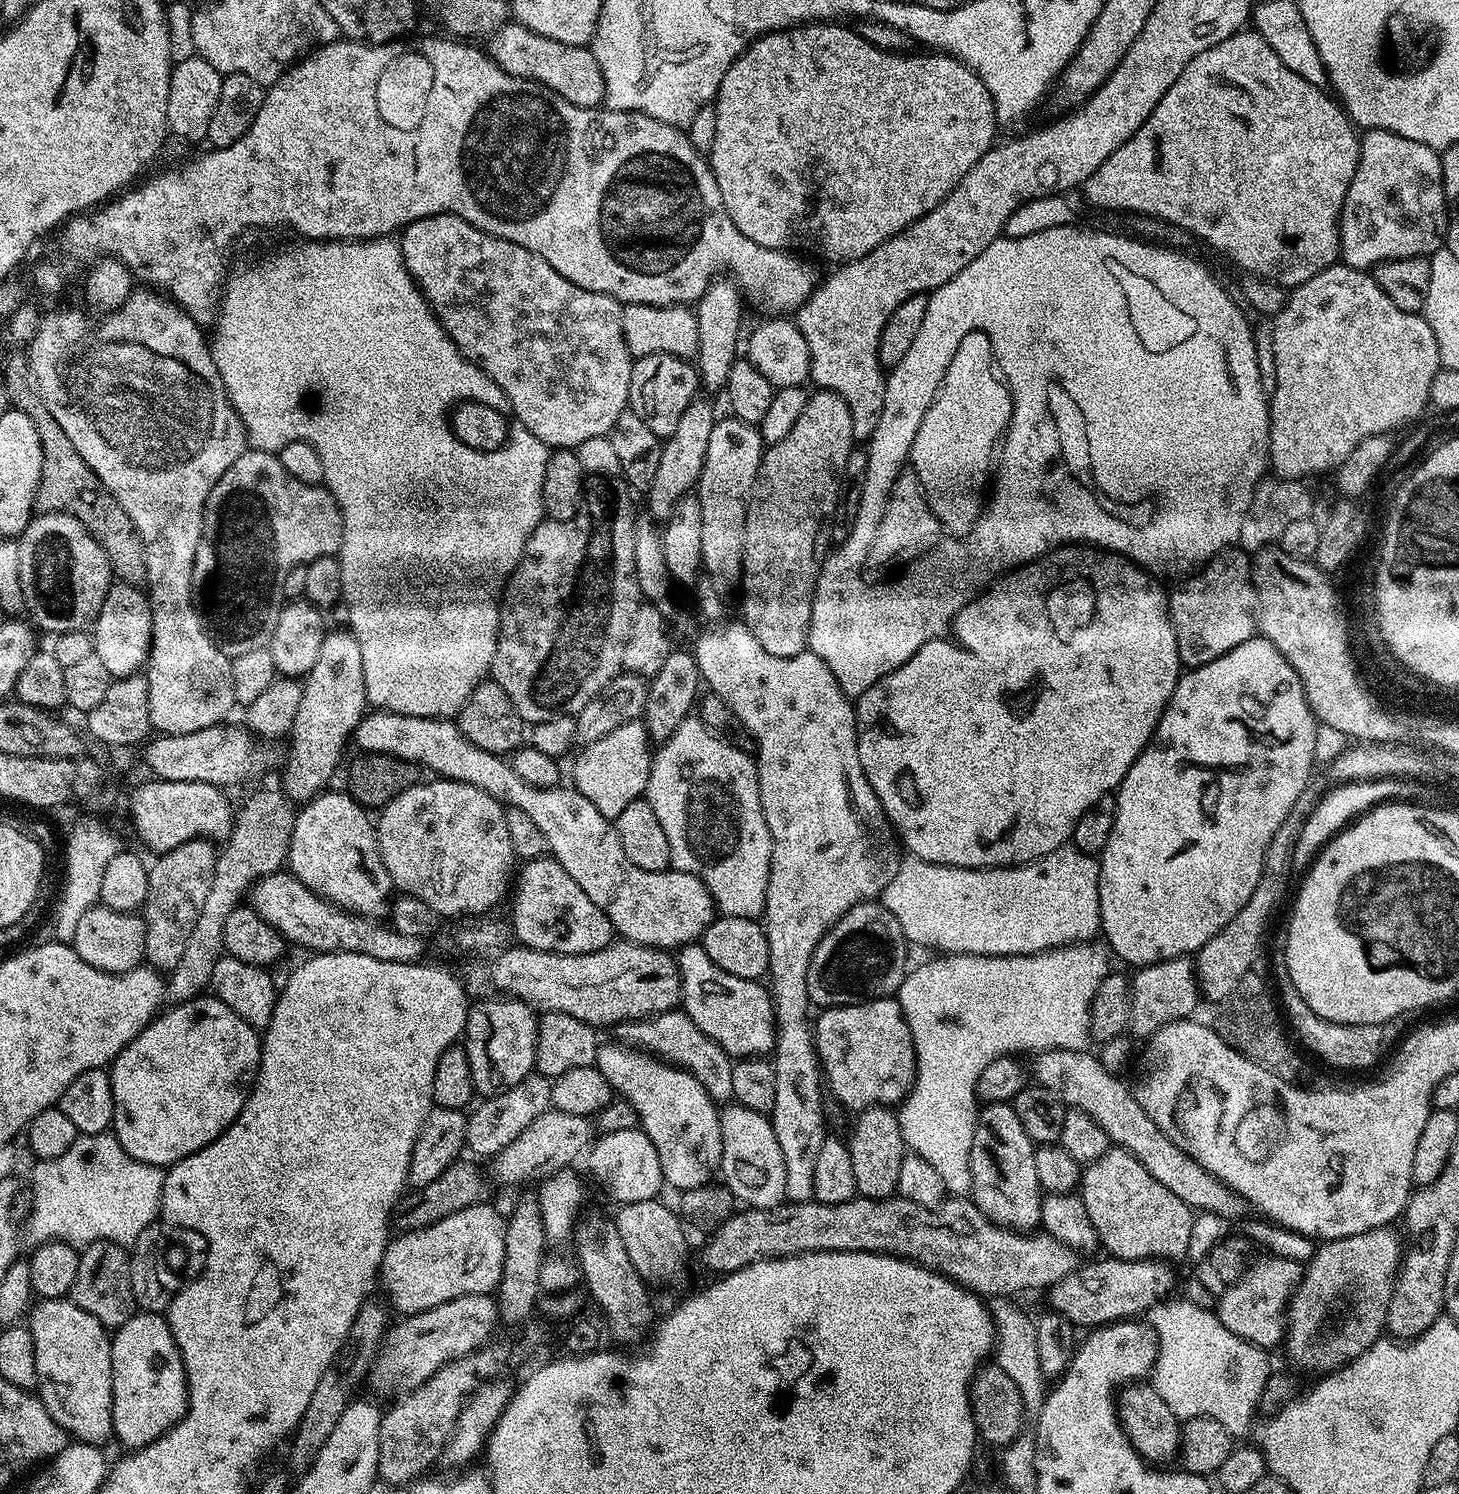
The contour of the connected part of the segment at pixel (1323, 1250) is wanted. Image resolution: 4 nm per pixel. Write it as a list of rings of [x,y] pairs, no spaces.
[[[1385,1226],[1383,1228],[1375,1228],[1374,1230],[1366,1230],[1362,1234],[1354,1234],[1346,1238],[1338,1238],[1321,1243],[1316,1249],[1312,1260],[1308,1261],[1304,1268],[1304,1276],[1300,1279],[1300,1285],[1297,1286],[1292,1294],[1292,1299],[1288,1302],[1288,1310],[1286,1313],[1286,1331],[1282,1341],[1282,1348],[1288,1351],[1288,1356],[1292,1359],[1291,1367],[1304,1372],[1320,1372],[1316,1374],[1327,1374],[1336,1371],[1338,1368],[1344,1367],[1354,1358],[1358,1358],[1366,1349],[1372,1345],[1375,1340],[1381,1339],[1382,1333],[1385,1331],[1388,1323],[1388,1307],[1390,1306],[1390,1298],[1392,1291],[1396,1285],[1396,1278],[1400,1275],[1400,1265],[1402,1257],[1406,1251],[1405,1245],[1402,1243],[1402,1236],[1399,1231],[1395,1232],[1395,1227]]]

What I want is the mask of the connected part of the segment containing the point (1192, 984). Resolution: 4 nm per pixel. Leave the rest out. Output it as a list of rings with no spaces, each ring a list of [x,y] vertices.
[[[1177,958],[1175,960],[1163,960],[1157,964],[1146,964],[1139,969],[1135,977],[1131,977],[1132,1005],[1130,1006],[1130,1018],[1128,1028],[1136,1036],[1147,1038],[1153,1036],[1159,1028],[1166,1026],[1175,1020],[1187,1020],[1193,1015],[1196,1008],[1196,1000],[1201,999],[1200,990],[1196,982],[1196,970],[1193,961],[1188,958]]]

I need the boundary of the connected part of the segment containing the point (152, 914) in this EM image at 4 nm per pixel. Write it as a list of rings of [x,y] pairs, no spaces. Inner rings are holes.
[[[201,838],[182,842],[182,846],[174,846],[174,850],[159,853],[155,857],[156,861],[151,861],[146,902],[142,909],[146,926],[144,959],[161,974],[172,973],[185,953],[199,911],[205,905],[206,894],[210,893],[217,855],[217,845],[211,839]]]

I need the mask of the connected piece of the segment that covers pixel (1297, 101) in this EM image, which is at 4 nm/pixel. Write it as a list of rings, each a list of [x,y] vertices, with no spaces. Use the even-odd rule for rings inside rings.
[[[1241,30],[1218,42],[1218,46],[1202,50],[1198,58],[1189,62],[1186,70],[1178,74],[1174,86],[1162,94],[1158,106],[1154,106],[1138,131],[1125,144],[1118,146],[1118,150],[1114,150],[1114,154],[1110,154],[1110,158],[1106,158],[1106,162],[1102,162],[1102,166],[1098,166],[1090,178],[1084,180],[1082,193],[1096,210],[1139,212],[1141,216],[1156,216],[1174,226],[1182,226],[1182,230],[1189,232],[1197,241],[1205,240],[1214,251],[1221,252],[1226,259],[1245,268],[1245,273],[1273,280],[1281,288],[1291,290],[1340,260],[1340,211],[1359,161],[1358,129],[1343,107],[1324,88],[1314,86],[1306,82],[1306,78],[1294,74],[1294,70],[1278,59],[1278,54],[1266,46],[1255,30]]]

